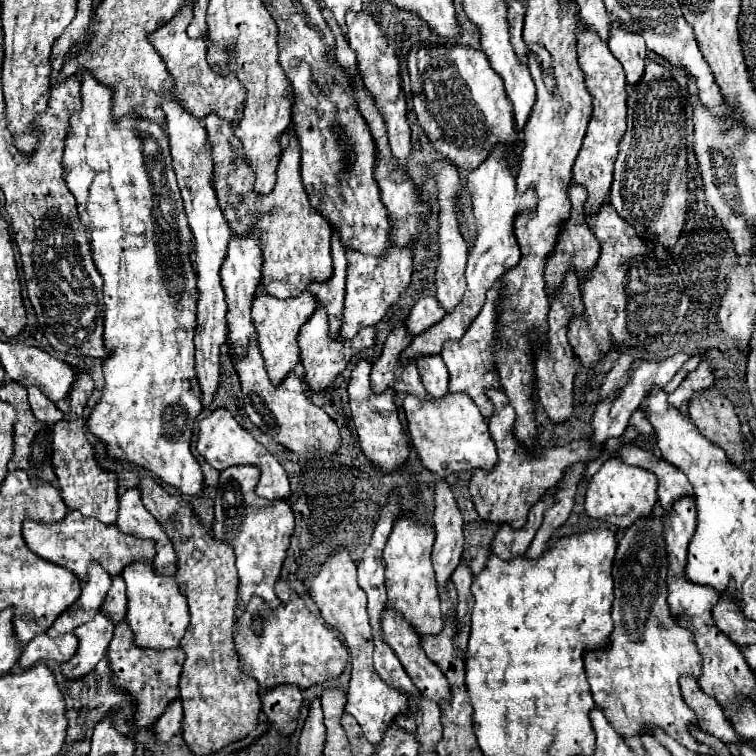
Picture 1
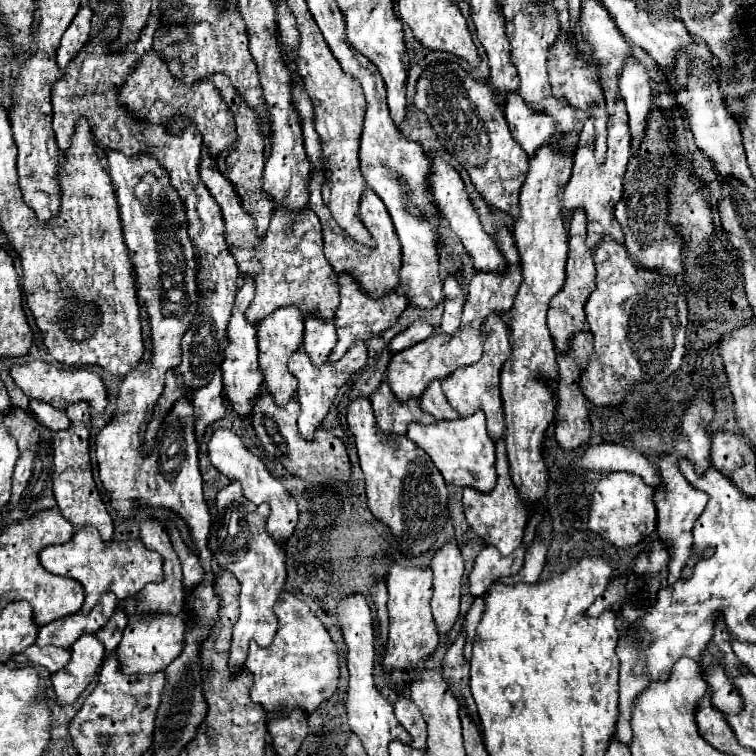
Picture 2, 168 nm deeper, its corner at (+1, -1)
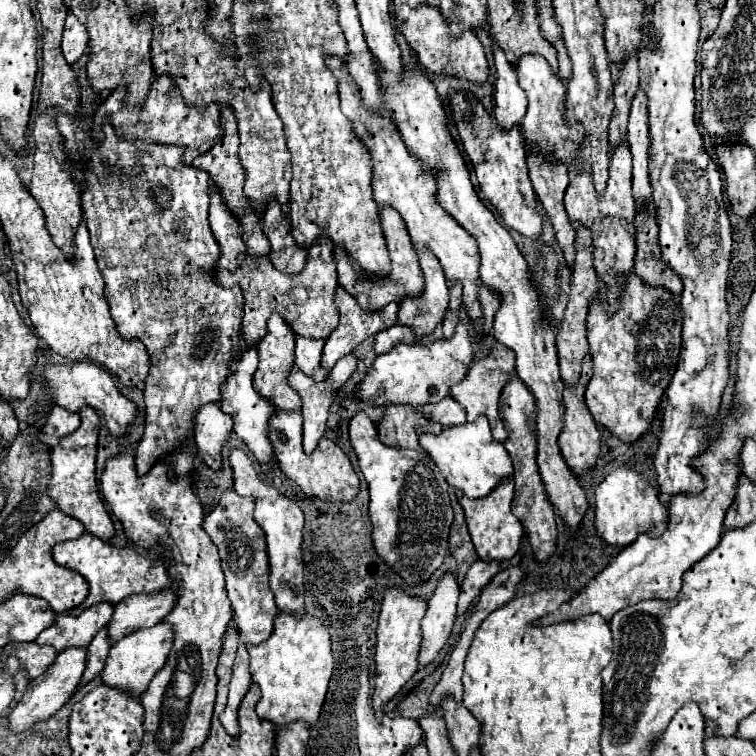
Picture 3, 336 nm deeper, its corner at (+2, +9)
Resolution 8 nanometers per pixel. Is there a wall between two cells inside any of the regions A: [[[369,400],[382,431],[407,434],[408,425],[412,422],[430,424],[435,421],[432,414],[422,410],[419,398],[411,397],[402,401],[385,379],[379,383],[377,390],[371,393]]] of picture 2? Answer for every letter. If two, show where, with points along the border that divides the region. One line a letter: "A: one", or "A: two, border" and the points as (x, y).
A: one

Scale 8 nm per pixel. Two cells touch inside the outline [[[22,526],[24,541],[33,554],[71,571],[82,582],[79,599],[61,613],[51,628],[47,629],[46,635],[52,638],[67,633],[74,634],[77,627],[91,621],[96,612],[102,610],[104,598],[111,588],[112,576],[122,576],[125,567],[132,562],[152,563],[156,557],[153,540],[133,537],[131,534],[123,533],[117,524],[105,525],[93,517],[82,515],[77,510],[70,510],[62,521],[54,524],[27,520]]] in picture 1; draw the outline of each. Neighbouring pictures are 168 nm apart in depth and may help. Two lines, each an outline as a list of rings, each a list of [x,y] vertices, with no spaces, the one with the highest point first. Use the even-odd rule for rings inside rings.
[[[70,510],[62,521],[54,524],[27,520],[23,522],[23,538],[33,554],[41,559],[59,565],[75,574],[82,584],[89,578],[89,564],[99,563],[109,576],[122,576],[127,565],[143,561],[152,563],[156,557],[156,546],[153,540],[144,540],[123,533],[116,525],[105,525],[93,517],[82,515],[77,510]]]
[[[96,562],[89,564],[88,572],[89,578],[87,583],[82,584],[81,596],[57,617],[51,628],[47,629],[47,636],[57,638],[67,633],[74,634],[77,627],[91,621],[96,612],[102,610],[104,598],[111,588],[112,576]]]

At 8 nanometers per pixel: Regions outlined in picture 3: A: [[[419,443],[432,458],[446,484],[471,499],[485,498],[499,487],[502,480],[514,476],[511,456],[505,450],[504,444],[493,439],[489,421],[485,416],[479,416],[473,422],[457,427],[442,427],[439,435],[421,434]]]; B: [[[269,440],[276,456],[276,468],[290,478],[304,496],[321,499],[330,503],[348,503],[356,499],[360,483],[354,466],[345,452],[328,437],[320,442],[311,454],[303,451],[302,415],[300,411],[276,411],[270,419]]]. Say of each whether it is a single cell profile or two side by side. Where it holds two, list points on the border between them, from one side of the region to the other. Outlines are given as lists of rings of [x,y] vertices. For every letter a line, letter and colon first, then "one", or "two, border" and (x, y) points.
A: one
B: one

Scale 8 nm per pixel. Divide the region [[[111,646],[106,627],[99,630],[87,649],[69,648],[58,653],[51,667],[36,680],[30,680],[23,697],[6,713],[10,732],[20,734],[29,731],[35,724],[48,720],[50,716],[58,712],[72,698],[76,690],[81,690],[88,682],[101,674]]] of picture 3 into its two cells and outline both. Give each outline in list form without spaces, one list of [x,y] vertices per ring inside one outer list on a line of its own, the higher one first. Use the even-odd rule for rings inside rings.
[[[107,627],[99,630],[98,634],[93,637],[92,642],[86,649],[86,666],[85,671],[82,673],[81,681],[77,685],[77,689],[81,690],[93,678],[99,676],[105,663],[109,651],[111,651],[112,644],[109,643]]]
[[[69,648],[58,653],[51,667],[36,680],[30,680],[23,697],[6,713],[10,732],[20,734],[29,731],[35,724],[48,720],[50,716],[58,712],[78,690],[77,685],[81,681],[85,666],[86,649],[84,648]]]

